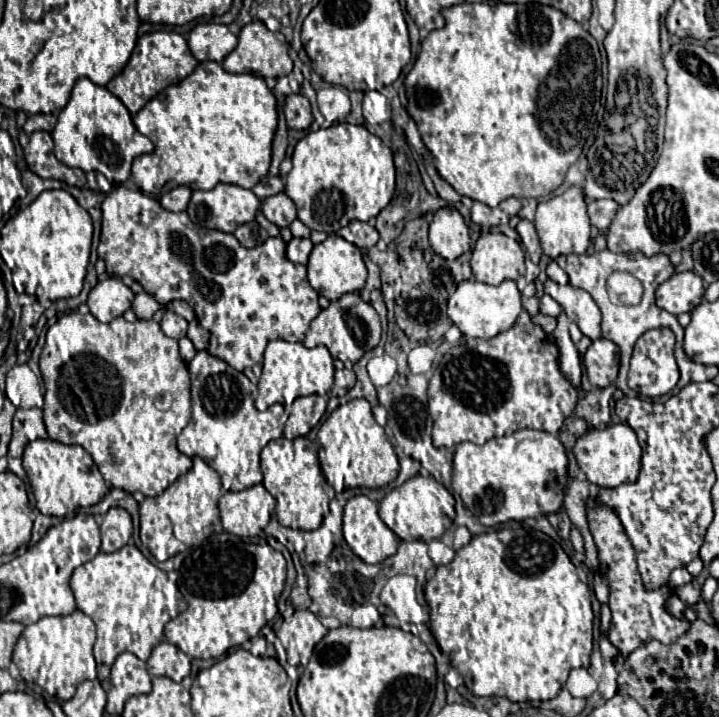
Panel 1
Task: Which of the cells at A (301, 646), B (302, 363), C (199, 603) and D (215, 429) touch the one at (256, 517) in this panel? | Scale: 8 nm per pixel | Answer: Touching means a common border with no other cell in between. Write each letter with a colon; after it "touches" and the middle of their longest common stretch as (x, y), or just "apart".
A: apart
B: apart
C: touches (232, 534)
D: touches (242, 489)

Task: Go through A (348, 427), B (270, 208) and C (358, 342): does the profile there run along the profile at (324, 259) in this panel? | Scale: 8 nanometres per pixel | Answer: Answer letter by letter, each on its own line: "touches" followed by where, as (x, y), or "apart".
A: apart
B: apart
C: touches (343, 294)

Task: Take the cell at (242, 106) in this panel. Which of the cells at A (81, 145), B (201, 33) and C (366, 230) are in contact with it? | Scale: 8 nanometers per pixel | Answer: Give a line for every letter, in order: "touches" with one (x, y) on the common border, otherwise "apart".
A: touches (140, 154)
B: touches (210, 60)
C: apart

